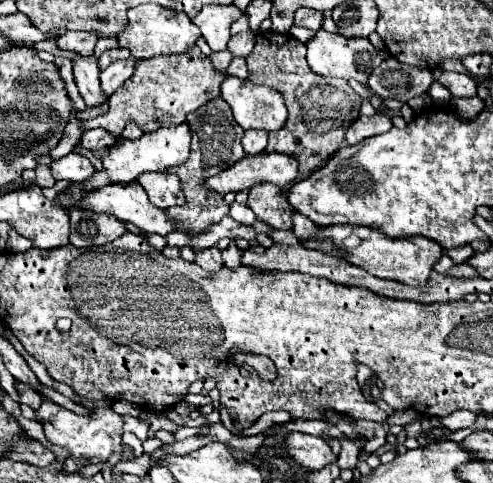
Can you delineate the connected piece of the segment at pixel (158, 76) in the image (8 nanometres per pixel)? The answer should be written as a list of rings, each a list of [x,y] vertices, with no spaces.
[[[192,46],[188,52],[178,56],[158,56],[150,60],[140,60],[140,66],[134,76],[110,96],[108,112],[92,120],[84,120],[82,130],[86,132],[96,126],[102,126],[108,132],[120,136],[126,122],[130,120],[134,120],[144,132],[154,132],[162,126],[178,126],[184,122],[188,112],[194,112],[198,106],[220,96],[222,80],[224,76],[212,68],[210,58],[204,56],[198,46]]]

